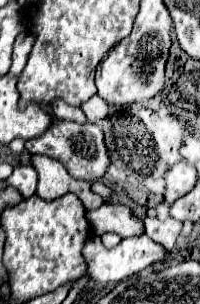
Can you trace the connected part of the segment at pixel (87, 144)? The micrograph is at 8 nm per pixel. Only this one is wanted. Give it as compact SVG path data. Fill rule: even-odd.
M55 118L53 124L41 136L27 140L25 148L31 154L45 154L49 158L59 160L73 178L79 178L79 180L85 180L85 182L93 182L93 180L103 178L103 174L109 166L109 158L107 158L107 150L105 150L105 144L103 144L101 128L91 124L91 122L77 124L77 122L67 122L67 120L57 120Z

